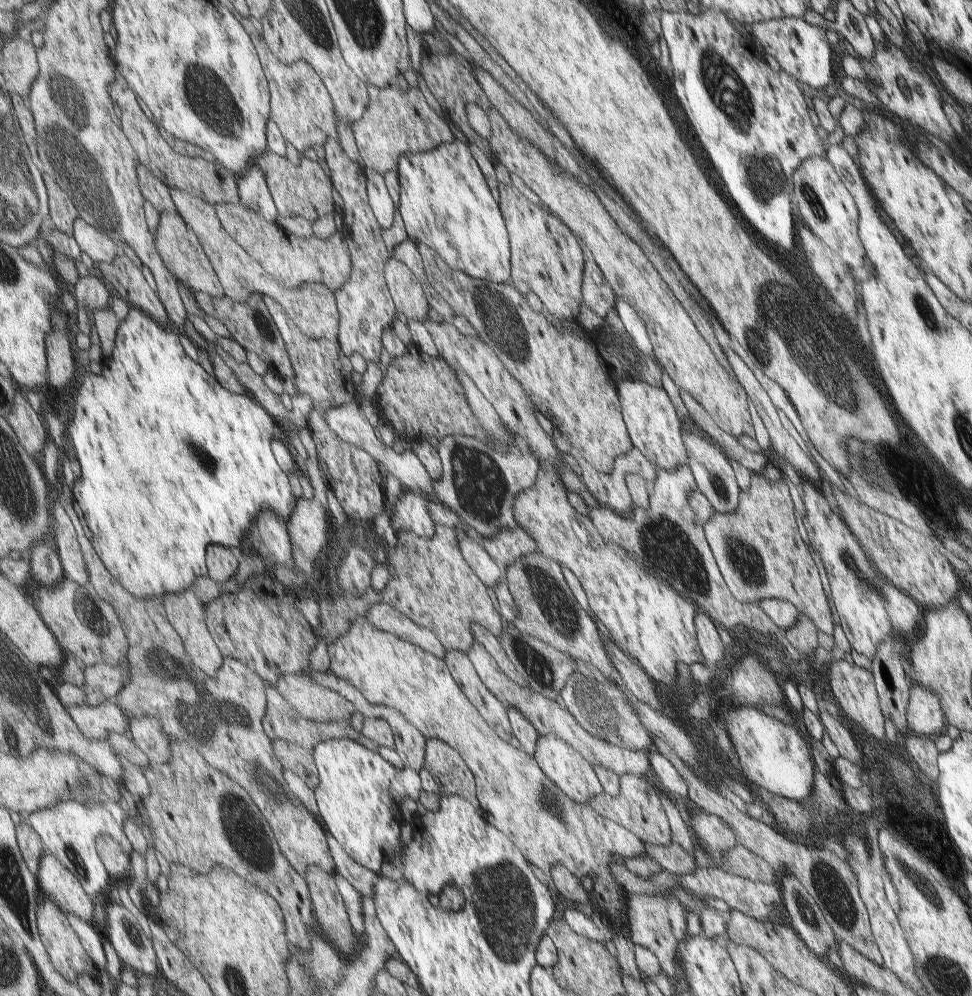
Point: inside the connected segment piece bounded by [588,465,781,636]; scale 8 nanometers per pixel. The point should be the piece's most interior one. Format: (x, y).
(666, 539)

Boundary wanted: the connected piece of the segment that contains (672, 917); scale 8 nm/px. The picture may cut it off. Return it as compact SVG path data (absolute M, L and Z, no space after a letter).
M625 892L625 894L628 894L628 909L626 913L628 914L627 928L629 928L629 932L626 932L626 934L629 940L634 945L648 948L657 957L660 968L672 978L674 973L676 946L686 934L686 914L680 902L677 902L677 899L673 899L670 894L655 894L652 896L641 896L628 892Z

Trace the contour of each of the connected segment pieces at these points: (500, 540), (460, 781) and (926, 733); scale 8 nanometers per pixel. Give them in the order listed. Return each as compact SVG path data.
M521 526L501 531L491 540L483 536L477 537L477 542L488 548L504 572L517 560L517 556L528 556L538 551L536 540Z
M427 739L424 768L431 771L443 793L469 799L483 815L478 797L476 775L469 768L461 753L441 739Z
M917 685L908 687L906 721L911 734L935 739L943 730L943 717L934 694Z

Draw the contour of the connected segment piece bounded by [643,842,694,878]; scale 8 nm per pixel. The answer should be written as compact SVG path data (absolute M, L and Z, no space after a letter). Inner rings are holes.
M649 843L643 844L645 853L653 857L659 867L662 870L669 872L669 874L674 874L676 878L680 874L675 874L675 868L677 870L691 870L694 868L693 861L694 858L689 852L686 852L677 843L669 843L665 845L650 845Z

